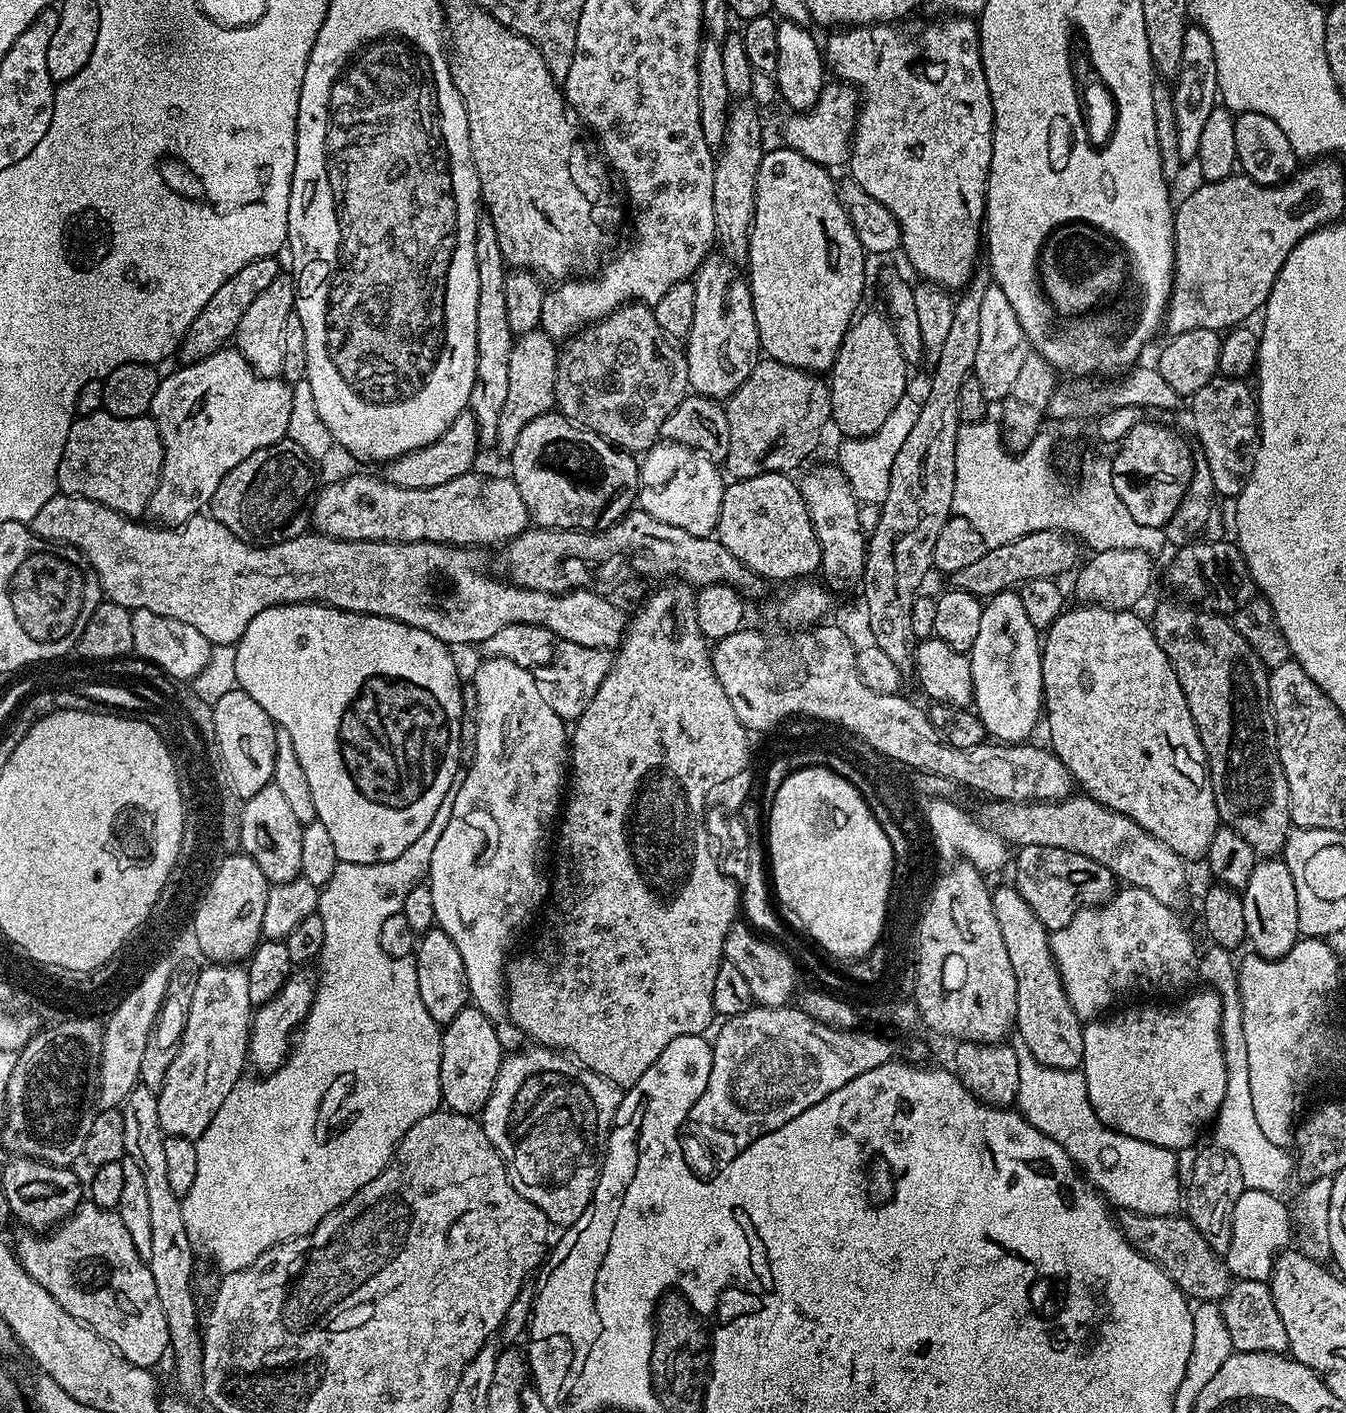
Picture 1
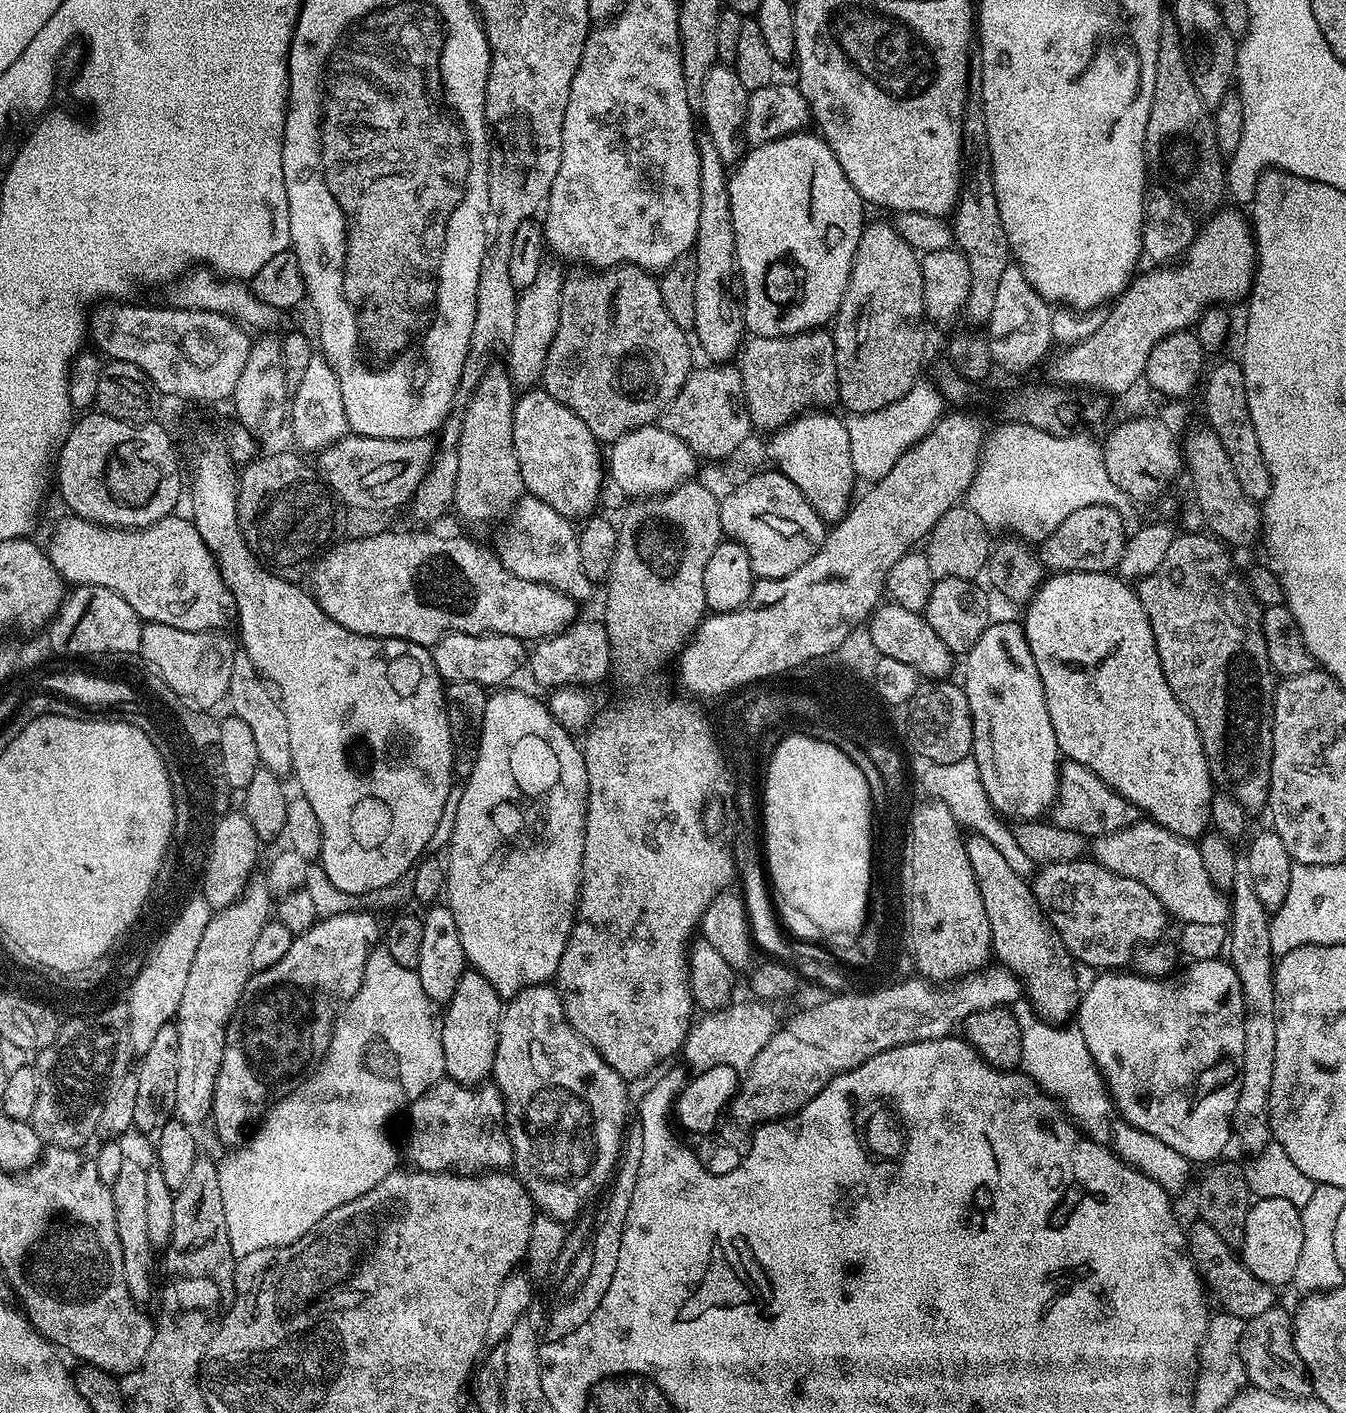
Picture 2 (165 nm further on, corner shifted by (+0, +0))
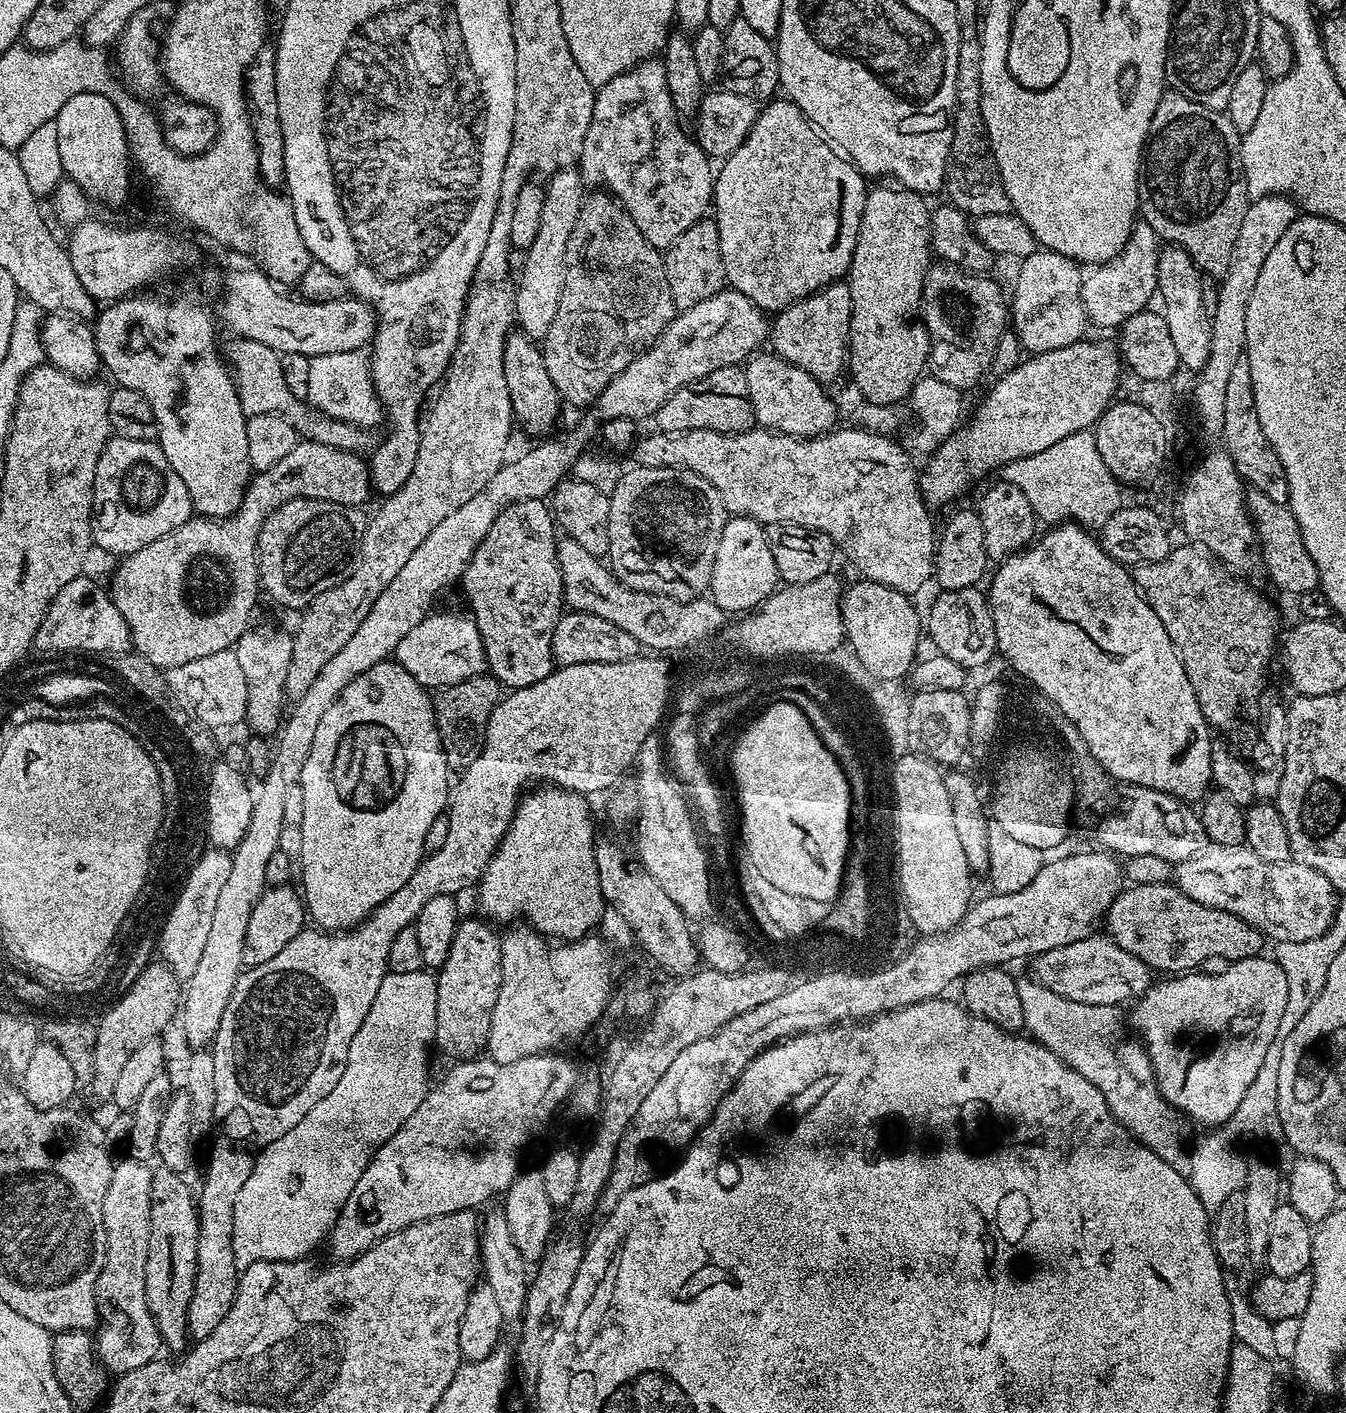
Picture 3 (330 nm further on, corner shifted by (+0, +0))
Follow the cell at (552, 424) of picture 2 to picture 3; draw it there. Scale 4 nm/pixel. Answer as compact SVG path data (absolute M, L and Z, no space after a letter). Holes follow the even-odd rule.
M519 330L509 332L502 358L502 370L506 374L506 390L510 390L515 423L519 427L521 424L530 435L536 436L534 438L551 433L552 423L560 416L562 401L554 382L550 382L550 374L546 374L546 362L541 345L531 340L525 332Z

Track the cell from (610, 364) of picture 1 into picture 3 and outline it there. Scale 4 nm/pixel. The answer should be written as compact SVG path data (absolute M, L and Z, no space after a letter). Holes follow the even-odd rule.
M596 190L585 195L578 214L578 222L574 222L574 230L570 230L570 242L566 242L566 270L562 282L562 294L558 298L558 314L554 314L554 322L550 322L550 330L545 334L542 341L542 351L546 362L546 374L550 374L550 382L558 390L561 401L572 404L591 405L599 398L608 383L614 379L619 372L626 370L635 356L639 356L653 339L661 336L672 317L677 315L678 309L674 298L670 294L670 282L666 282L666 266L661 249L655 248L638 230L638 226L630 216L624 212L624 208L615 196L604 190Z

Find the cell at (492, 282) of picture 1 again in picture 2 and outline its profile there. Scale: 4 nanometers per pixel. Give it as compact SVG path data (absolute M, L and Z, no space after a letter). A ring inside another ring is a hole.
M489 367L471 389L472 401L464 408L464 421L458 424L454 512L468 524L488 524L499 516L507 517L526 492L518 454L514 454L512 411L516 408L518 396L507 367L496 367Z

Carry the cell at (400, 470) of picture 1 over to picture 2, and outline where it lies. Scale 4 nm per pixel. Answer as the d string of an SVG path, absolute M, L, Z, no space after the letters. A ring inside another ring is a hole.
M349 434L337 444L320 449L318 472L345 505L348 503L360 512L388 512L399 504L407 505L411 501L424 481L433 455L434 444L427 436L413 440L383 440Z

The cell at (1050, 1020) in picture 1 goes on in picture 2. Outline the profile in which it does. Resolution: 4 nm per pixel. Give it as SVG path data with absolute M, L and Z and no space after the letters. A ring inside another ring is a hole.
M969 835L964 845L982 894L982 906L986 906L986 918L990 918L995 959L1022 978L1027 999L1048 1023L1063 1025L1071 1021L1068 1019L1077 1015L1080 1006L1082 983L1072 969L1074 961L1058 930L1048 921L1048 913L1040 909L1031 883L1015 873L1001 851L983 837Z

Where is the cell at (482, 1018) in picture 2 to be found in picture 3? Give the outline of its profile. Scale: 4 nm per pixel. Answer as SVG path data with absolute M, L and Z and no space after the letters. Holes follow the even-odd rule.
M464 918L456 925L450 954L446 954L446 962L436 976L434 1044L446 1055L456 1056L452 1058L476 1058L487 1049L490 1018L494 1018L494 1002L498 1002L502 982L501 937L498 932L496 936L497 929L491 923L480 920Z

